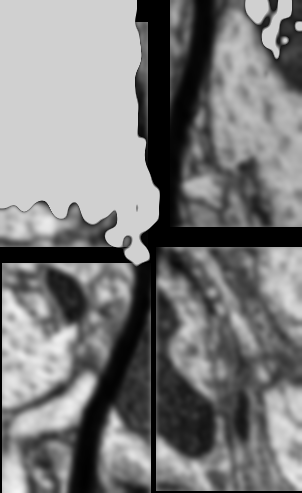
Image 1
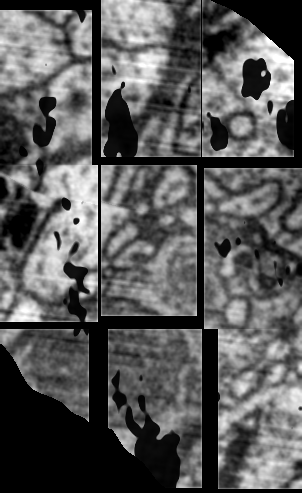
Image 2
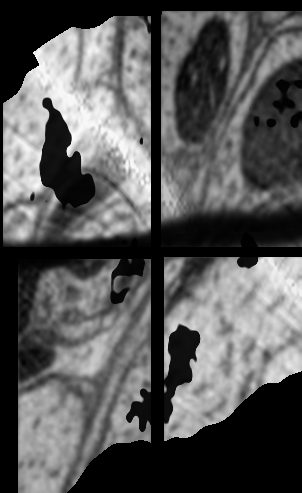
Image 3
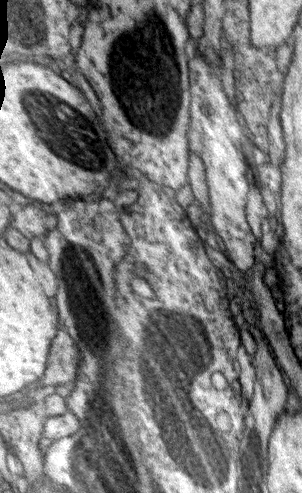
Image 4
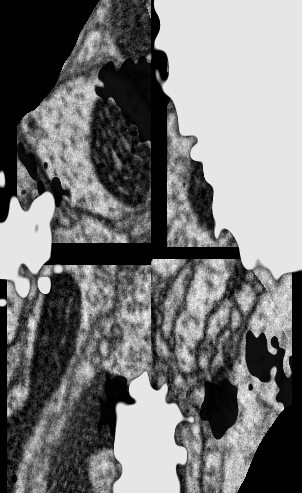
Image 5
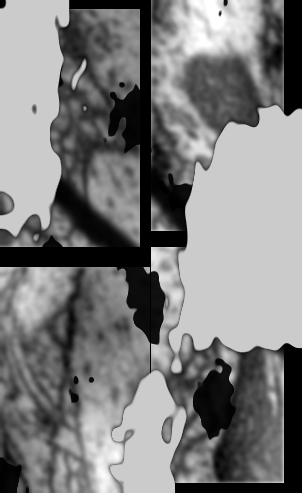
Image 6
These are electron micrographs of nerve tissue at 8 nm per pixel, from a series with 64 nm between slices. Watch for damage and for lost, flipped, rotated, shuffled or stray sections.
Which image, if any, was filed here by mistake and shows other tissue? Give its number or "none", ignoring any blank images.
2

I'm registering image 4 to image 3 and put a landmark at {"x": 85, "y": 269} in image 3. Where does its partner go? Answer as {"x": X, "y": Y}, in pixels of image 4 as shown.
{"x": 201, "y": 352}

